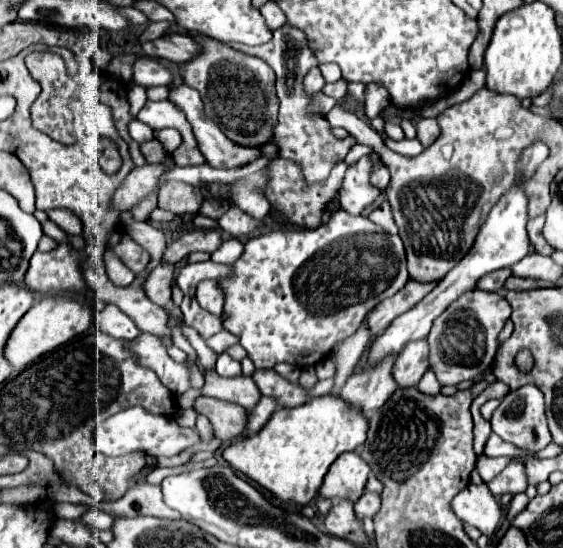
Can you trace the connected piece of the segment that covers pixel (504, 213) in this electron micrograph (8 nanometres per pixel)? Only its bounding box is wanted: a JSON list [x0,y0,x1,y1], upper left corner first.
[368,187,532,363]

